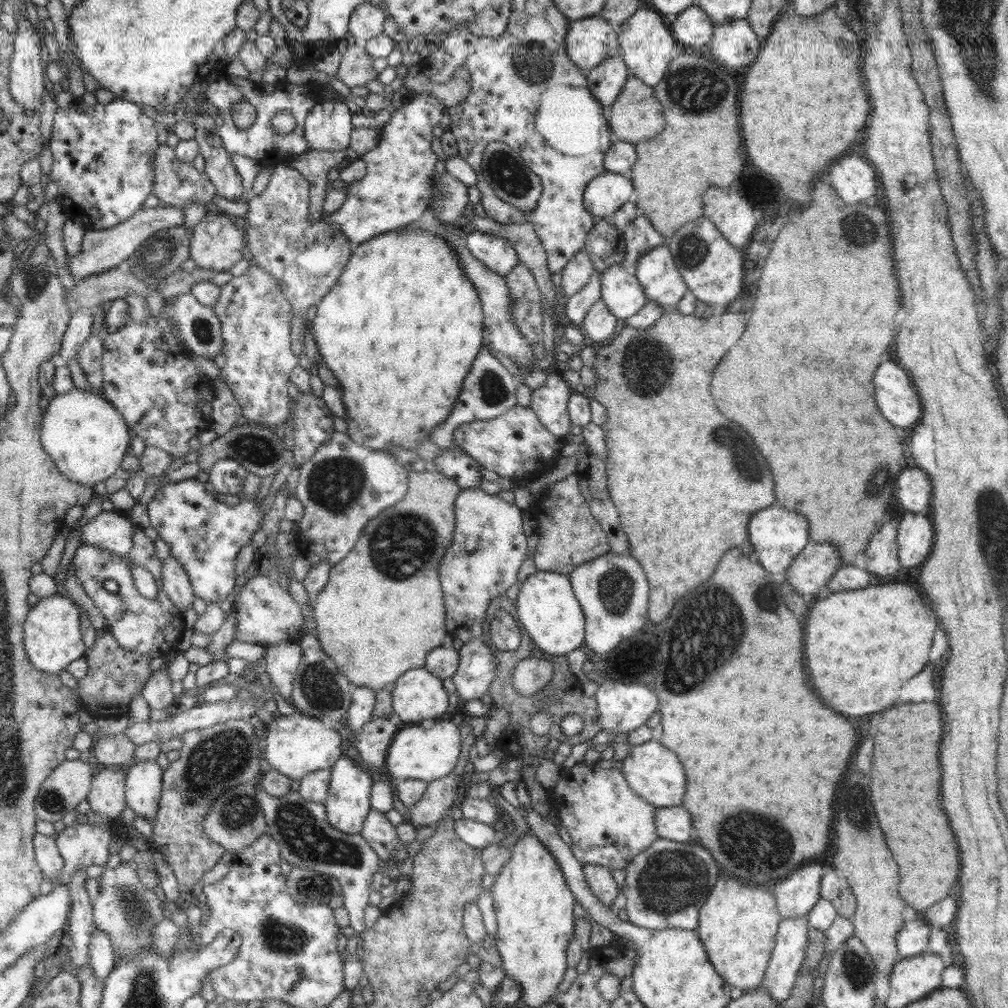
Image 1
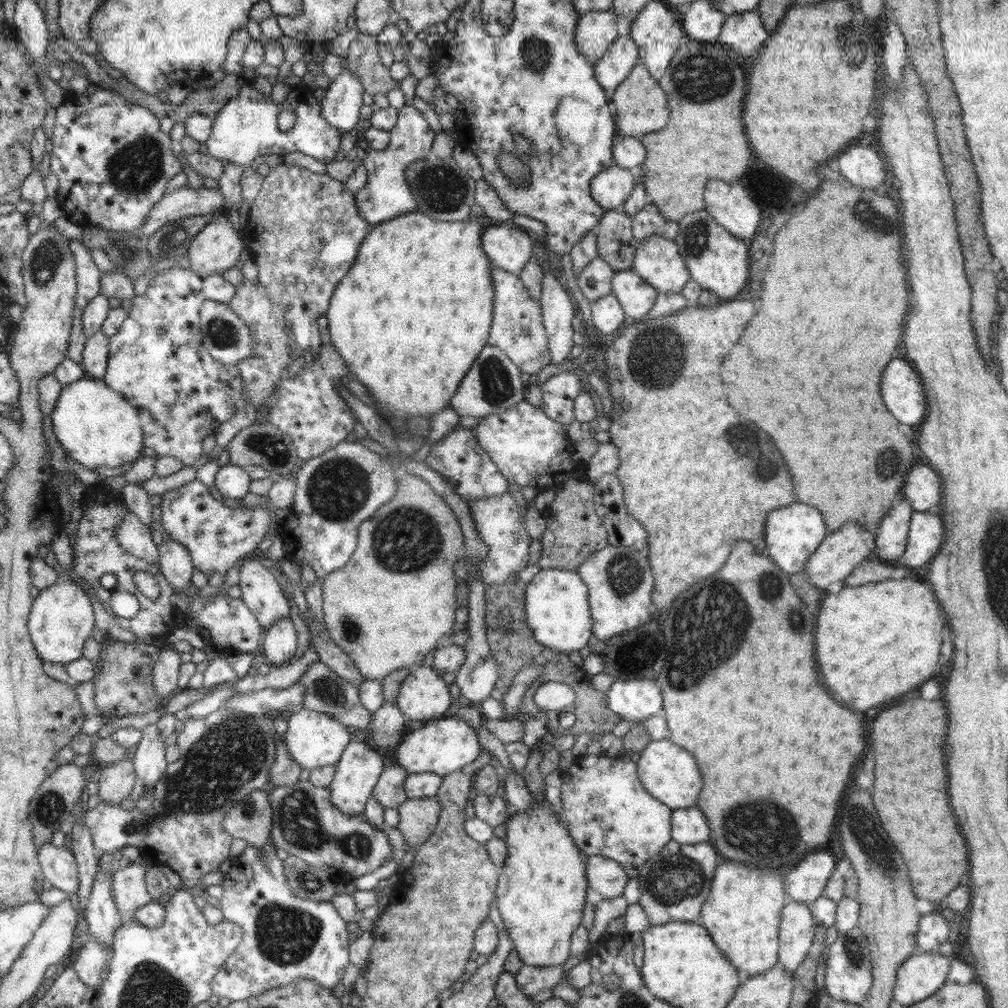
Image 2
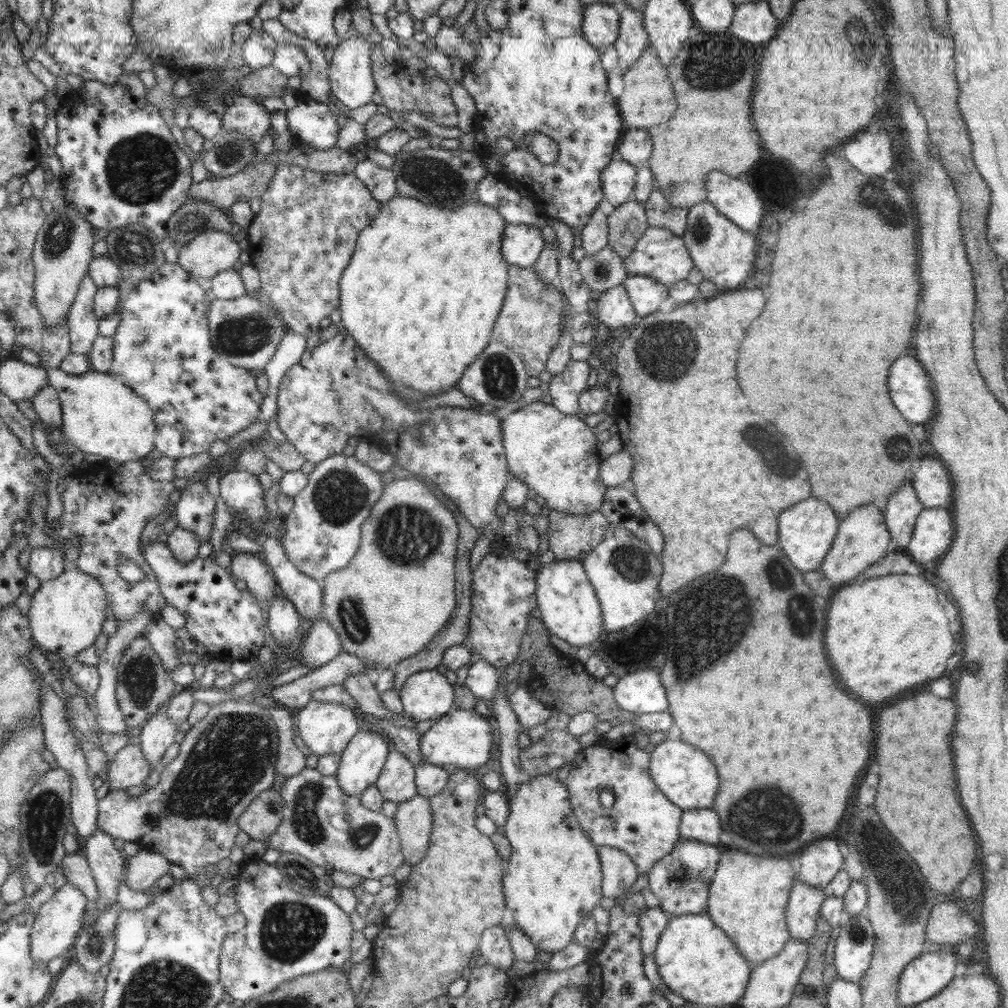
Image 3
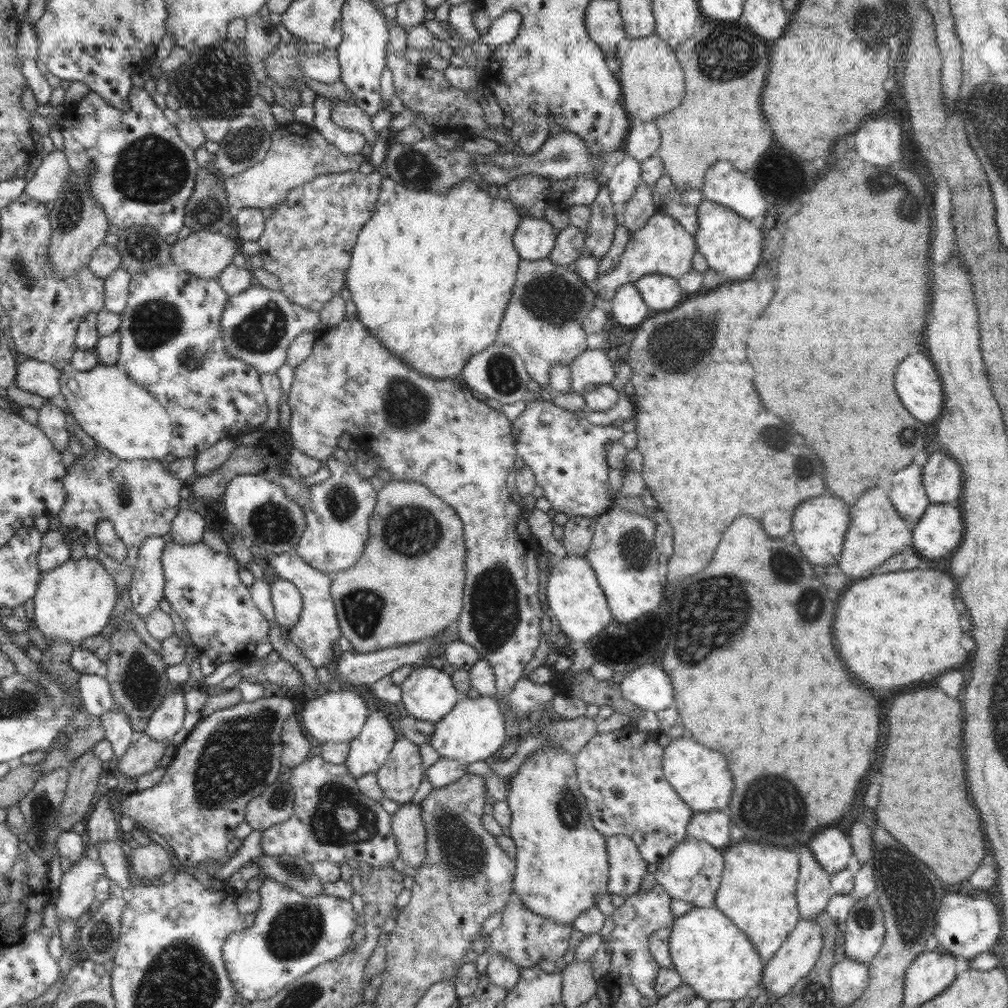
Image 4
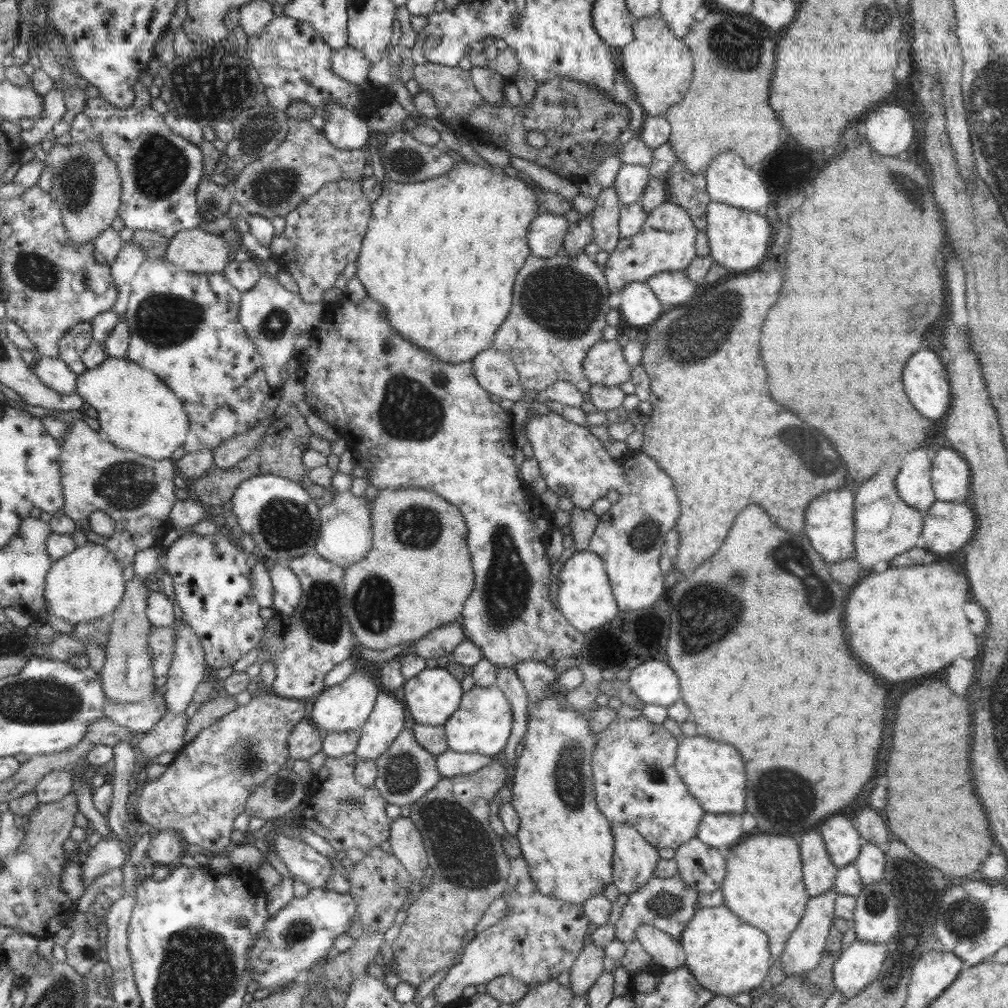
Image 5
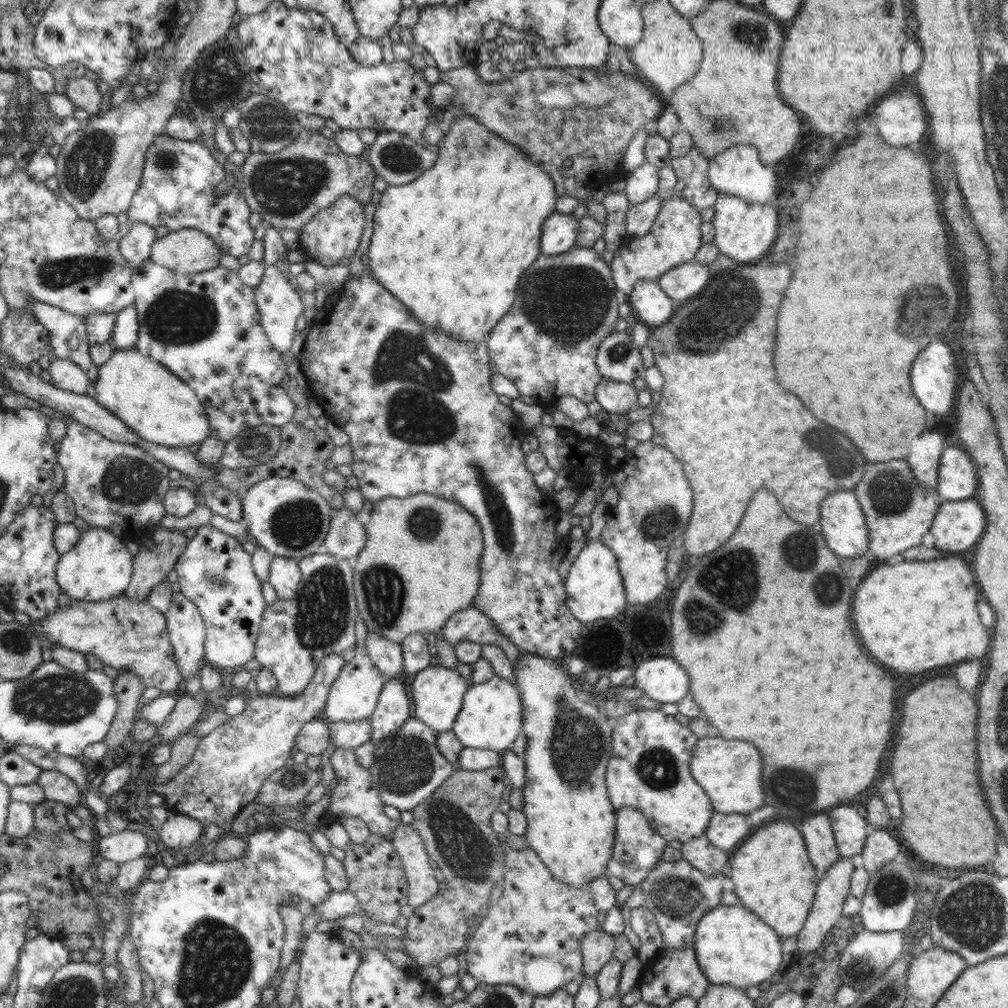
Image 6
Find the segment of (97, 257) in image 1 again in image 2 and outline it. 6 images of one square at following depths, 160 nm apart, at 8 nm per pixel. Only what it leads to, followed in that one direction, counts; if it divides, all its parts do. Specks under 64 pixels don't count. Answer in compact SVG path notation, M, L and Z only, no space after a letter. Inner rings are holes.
M189 186L182 187L162 196L148 212L145 218L147 221L132 232L141 238L148 238L173 220L186 216L209 216L218 208L223 208L225 202L220 186L214 190L208 190L204 186L199 190L193 190Z

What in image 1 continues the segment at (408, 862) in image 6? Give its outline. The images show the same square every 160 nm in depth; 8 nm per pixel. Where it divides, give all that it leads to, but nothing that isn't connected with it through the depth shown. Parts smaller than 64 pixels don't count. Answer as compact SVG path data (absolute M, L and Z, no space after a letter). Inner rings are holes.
M461 746L459 762L450 774L430 781L422 798L409 809L410 824L416 827L422 825L436 825L448 810L453 808L460 798L457 798L459 774L467 772L469 766L464 766L463 760L468 756L468 748Z

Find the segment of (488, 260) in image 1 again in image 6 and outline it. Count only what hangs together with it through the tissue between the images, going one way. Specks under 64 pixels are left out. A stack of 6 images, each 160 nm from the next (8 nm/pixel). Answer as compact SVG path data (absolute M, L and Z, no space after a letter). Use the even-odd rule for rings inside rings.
M554 212L542 223L540 251L542 255L558 255L575 246L579 220L572 213Z

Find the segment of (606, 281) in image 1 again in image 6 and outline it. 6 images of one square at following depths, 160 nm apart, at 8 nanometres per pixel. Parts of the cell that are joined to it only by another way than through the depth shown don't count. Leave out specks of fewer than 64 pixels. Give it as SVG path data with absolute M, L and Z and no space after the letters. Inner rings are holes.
M694 259L667 270L656 282L676 304L680 304L702 292L712 276L714 275L708 271L708 264L700 264Z

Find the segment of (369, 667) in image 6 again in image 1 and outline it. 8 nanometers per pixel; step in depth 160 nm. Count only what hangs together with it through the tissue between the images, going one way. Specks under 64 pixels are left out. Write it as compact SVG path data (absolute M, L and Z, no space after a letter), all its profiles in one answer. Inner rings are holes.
M294 710L289 716L275 714L272 721L263 728L267 734L263 748L265 768L277 770L292 781L300 780L305 774L315 770L330 769L342 756L342 740L336 727L324 725L320 719L304 716L298 710Z

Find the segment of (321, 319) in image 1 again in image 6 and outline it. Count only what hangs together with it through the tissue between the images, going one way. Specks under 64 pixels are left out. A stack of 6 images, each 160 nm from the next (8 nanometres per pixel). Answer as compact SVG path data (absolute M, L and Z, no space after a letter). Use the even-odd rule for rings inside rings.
M472 115L456 116L450 119L449 130L444 139L434 148L437 152L436 162L416 180L402 186L388 186L382 192L382 198L376 204L374 212L373 234L368 250L368 265L374 280L377 280L388 292L391 292L417 318L420 324L427 328L440 328L439 332L449 334L455 340L476 343L486 341L487 334L498 324L498 321L510 310L514 302L514 292L518 288L520 275L542 254L540 251L540 237L542 223L549 214L556 212L556 192L554 182L545 169L535 163L535 159L528 159L527 152L512 145L488 131L480 125Z

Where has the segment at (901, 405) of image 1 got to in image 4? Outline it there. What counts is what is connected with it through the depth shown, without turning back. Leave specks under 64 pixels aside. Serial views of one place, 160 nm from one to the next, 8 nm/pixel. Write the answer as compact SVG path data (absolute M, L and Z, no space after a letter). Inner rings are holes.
M912 354L896 368L896 392L906 410L920 422L932 422L943 412L942 383L927 354Z

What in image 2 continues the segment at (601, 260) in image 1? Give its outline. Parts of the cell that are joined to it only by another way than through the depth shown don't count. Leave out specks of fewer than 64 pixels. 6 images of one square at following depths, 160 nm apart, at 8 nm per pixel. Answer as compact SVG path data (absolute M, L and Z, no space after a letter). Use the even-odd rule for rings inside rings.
M622 209L605 211L594 228L598 255L616 271L630 270L638 249L631 218Z

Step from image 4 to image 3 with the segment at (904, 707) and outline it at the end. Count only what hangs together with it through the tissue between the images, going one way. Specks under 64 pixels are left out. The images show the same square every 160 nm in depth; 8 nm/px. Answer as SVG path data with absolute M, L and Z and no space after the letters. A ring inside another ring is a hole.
M918 694L880 712L874 740L874 754L880 766L874 808L890 834L918 864L928 886L944 898L950 898L953 890L959 888L976 858L974 834L968 824L968 814L960 808L956 776L952 772L950 736L954 722L956 706L952 700Z

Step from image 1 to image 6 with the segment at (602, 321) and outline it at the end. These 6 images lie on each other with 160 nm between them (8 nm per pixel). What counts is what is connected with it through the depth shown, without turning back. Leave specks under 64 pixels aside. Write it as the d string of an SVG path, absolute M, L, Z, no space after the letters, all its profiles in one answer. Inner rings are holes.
M642 279L636 282L627 300L639 321L646 326L662 326L674 312L676 303L655 281Z

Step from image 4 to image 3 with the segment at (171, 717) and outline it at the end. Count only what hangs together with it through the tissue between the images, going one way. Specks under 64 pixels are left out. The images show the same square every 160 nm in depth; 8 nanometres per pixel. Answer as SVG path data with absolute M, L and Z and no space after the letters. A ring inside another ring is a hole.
M155 713L141 728L140 749L152 769L157 769L158 762L164 761L164 753L175 743L179 726L166 713Z

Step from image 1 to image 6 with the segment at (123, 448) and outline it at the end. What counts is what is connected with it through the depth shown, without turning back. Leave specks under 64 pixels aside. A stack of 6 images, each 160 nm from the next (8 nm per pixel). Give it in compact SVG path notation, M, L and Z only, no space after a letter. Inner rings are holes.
M134 347L115 351L99 366L98 378L90 382L90 389L96 392L96 401L146 442L184 448L209 438L208 415L192 388Z

